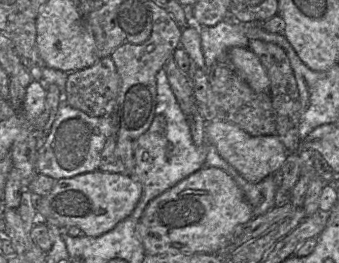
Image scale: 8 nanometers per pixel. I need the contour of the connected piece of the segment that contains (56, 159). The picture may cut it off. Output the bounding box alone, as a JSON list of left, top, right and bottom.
[37,99,111,181]

